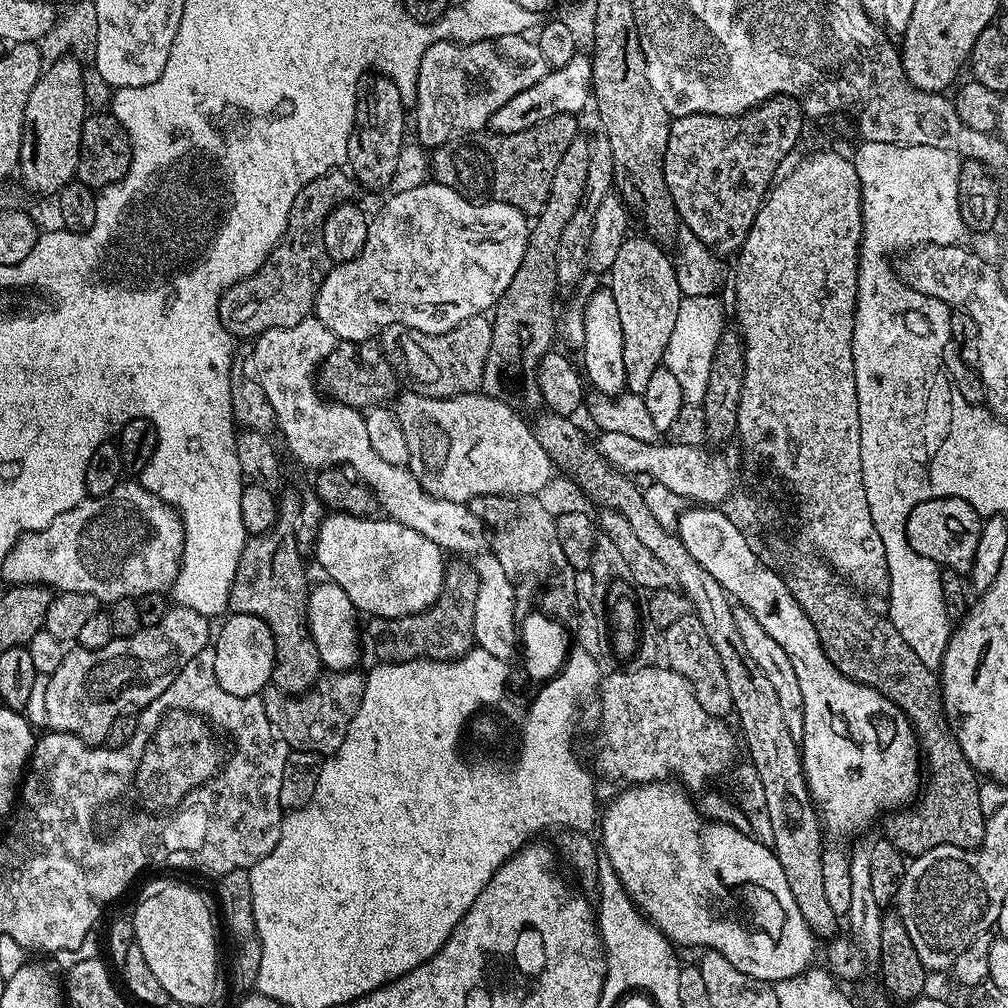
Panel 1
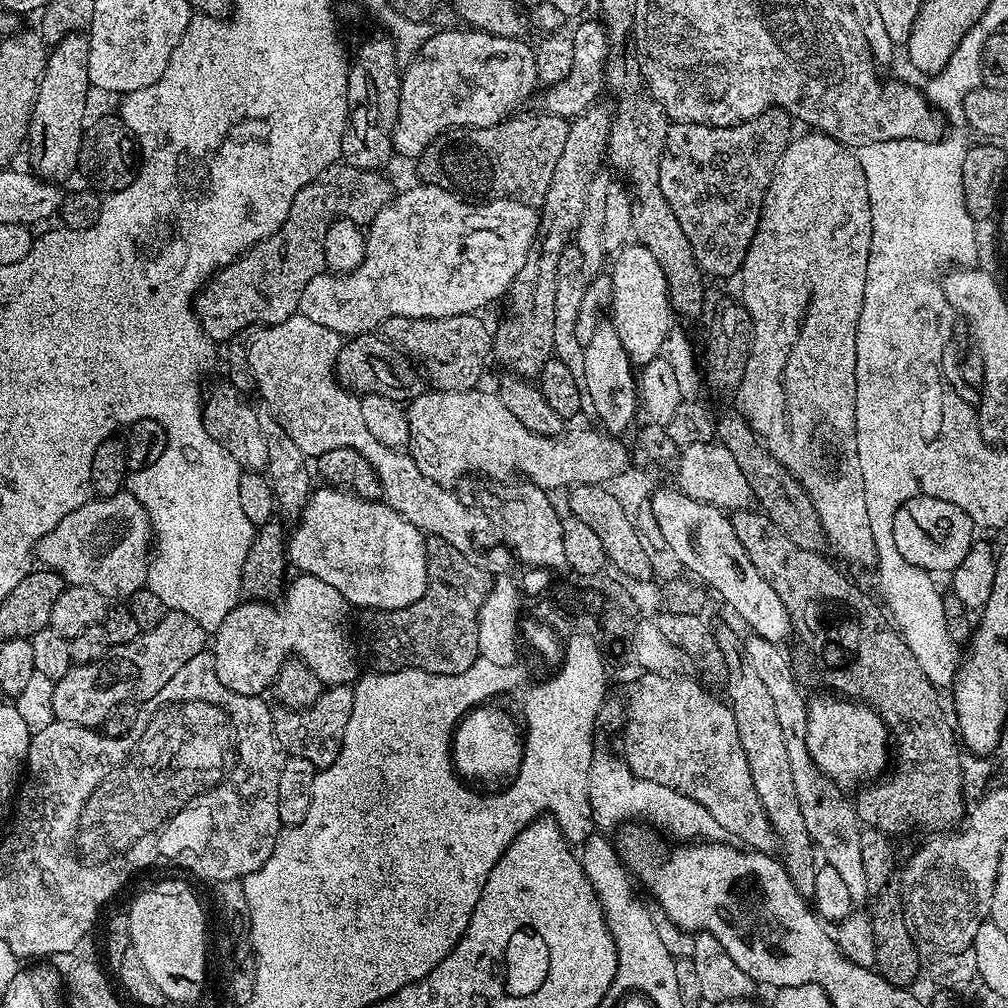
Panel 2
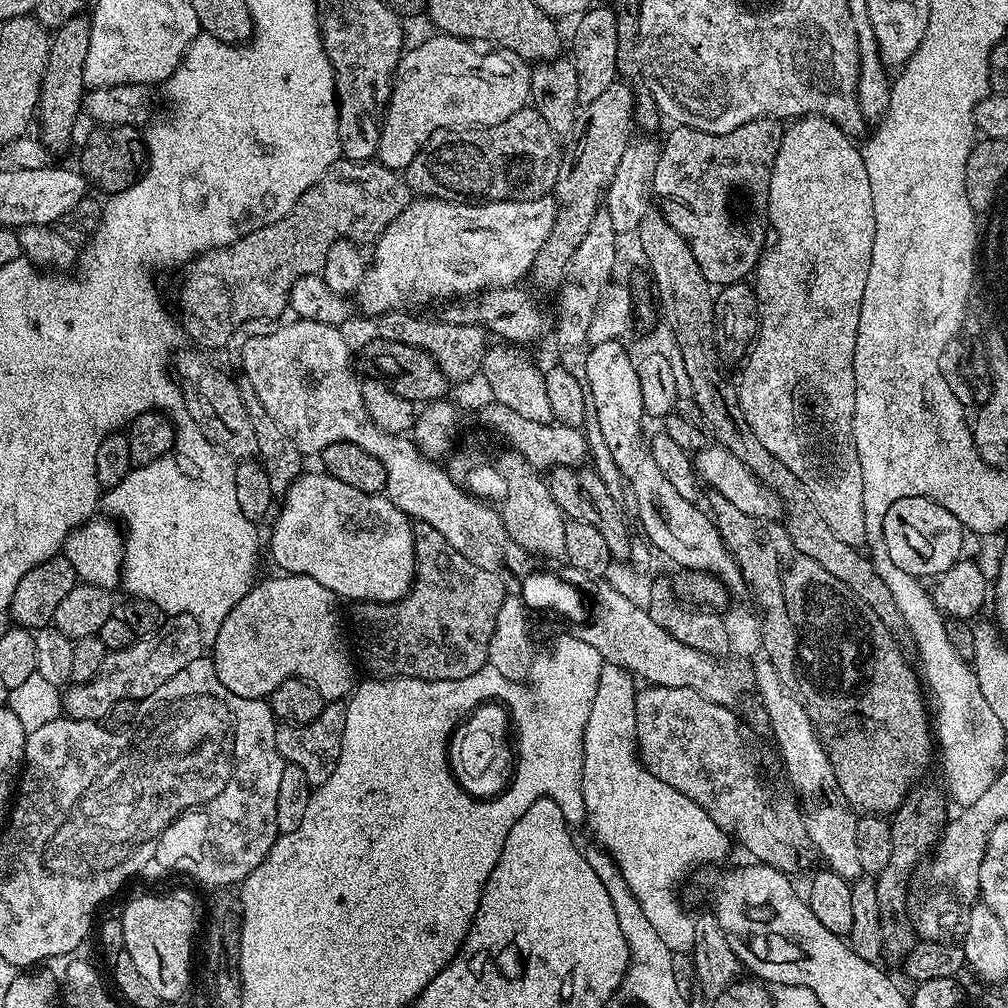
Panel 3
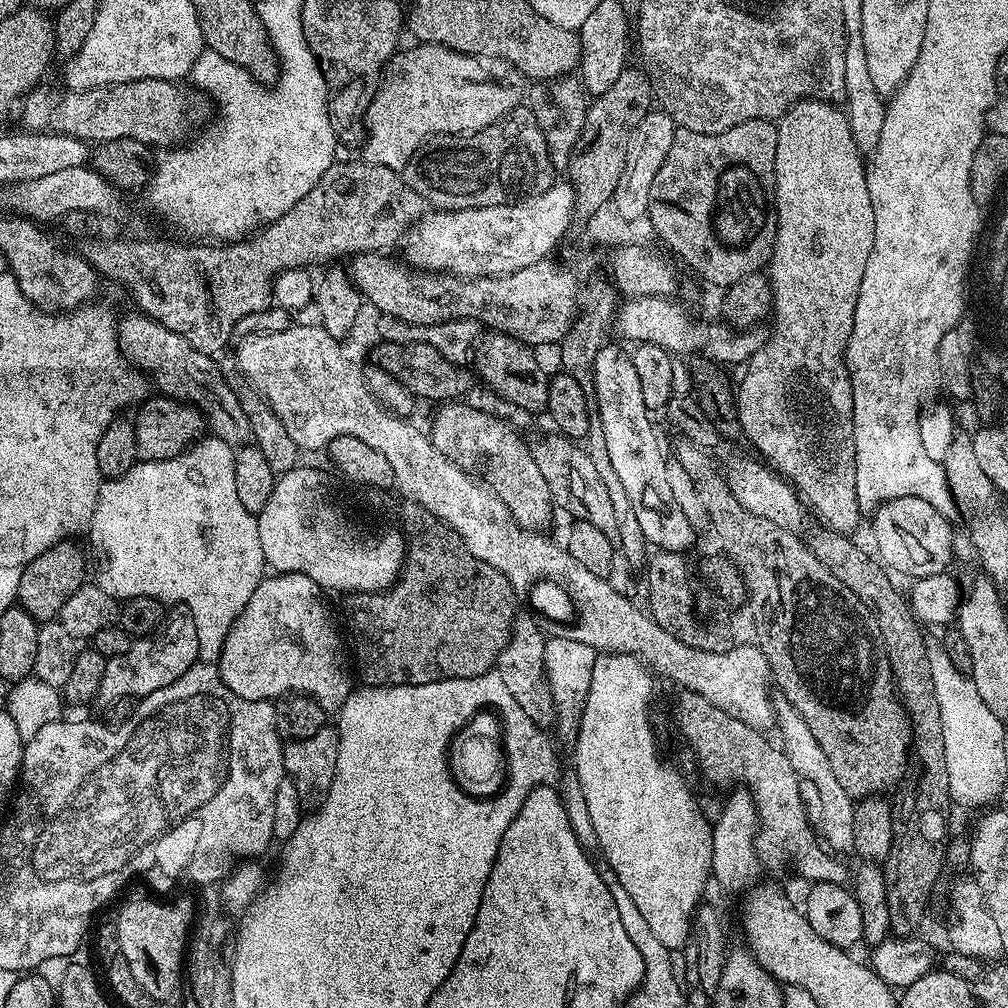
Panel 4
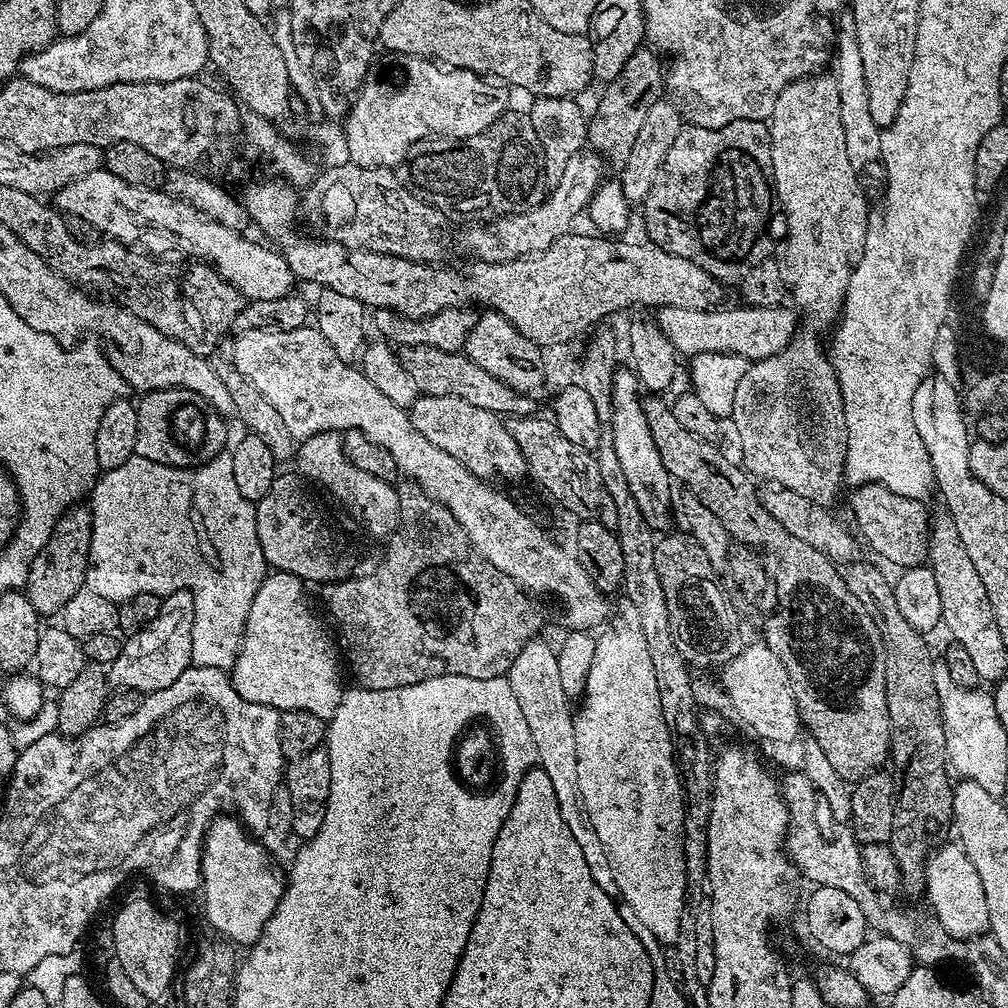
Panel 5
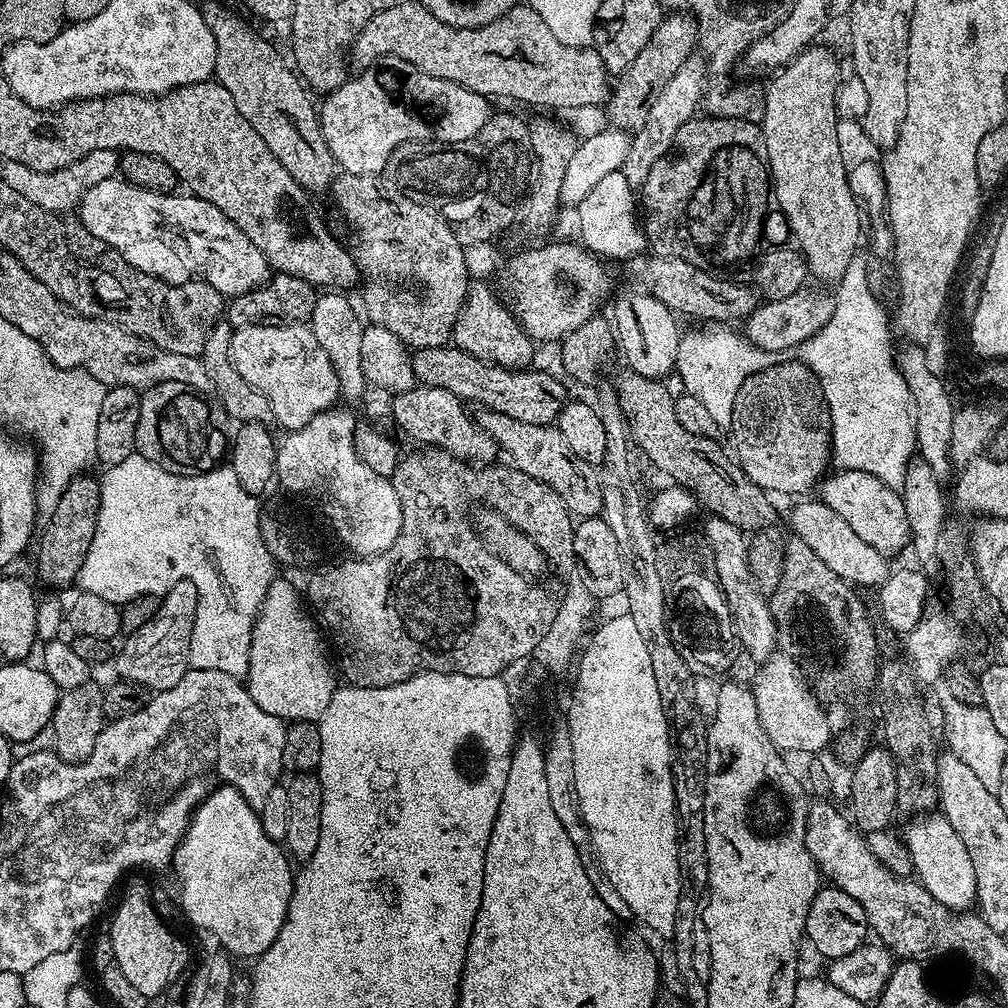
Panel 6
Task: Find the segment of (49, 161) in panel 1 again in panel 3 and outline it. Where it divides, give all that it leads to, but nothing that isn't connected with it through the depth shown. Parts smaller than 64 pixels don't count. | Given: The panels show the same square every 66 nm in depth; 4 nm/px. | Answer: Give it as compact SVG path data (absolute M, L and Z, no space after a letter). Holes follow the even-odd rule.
M84 14L70 18L70 22L66 22L51 33L38 105L38 128L40 124L38 136L44 147L49 150L64 148L71 142L76 119L82 116L82 105L86 95L84 67L86 54L90 54L91 33L92 21Z

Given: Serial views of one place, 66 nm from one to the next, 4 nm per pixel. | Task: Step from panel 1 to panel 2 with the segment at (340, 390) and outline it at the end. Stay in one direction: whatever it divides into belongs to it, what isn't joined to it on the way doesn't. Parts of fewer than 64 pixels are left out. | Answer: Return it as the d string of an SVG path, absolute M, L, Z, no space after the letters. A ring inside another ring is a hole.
M365 334L362 336L353 336L345 339L340 346L340 353L336 359L336 380L348 392L353 394L382 394L391 400L401 402L410 402L414 398L418 398L426 390L426 380L418 371L417 365L403 364L398 357L392 353L392 348L384 340L379 340L379 335Z

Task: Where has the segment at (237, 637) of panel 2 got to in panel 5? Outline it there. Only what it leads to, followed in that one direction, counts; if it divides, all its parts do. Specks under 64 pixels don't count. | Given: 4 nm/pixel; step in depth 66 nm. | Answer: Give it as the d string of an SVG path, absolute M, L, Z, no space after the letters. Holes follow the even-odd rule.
M273 571L265 575L262 586L258 588L258 593L250 604L244 623L243 642L240 644L235 666L230 669L230 679L238 694L248 702L268 705L279 712L306 709L329 720L340 705L344 693L342 653L329 625L326 622L325 625L314 612L306 588L305 581L289 572Z

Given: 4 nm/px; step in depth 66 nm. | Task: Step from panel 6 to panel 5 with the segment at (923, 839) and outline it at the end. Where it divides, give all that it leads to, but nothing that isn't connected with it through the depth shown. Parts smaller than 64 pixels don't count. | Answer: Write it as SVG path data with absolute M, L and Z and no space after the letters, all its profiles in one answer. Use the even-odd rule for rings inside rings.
M959 842L942 844L929 855L924 875L926 897L932 903L930 911L954 938L965 940L971 936L983 936L989 931L990 910L986 906L986 890L982 890L982 878L978 878L974 862L970 862L966 850Z

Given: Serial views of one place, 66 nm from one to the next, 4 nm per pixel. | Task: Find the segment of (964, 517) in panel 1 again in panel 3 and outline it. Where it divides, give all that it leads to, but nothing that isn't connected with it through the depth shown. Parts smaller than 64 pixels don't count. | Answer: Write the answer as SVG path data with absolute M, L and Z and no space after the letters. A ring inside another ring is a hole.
M925 496L900 498L894 502L893 508L900 508L900 524L888 524L888 517L885 516L883 538L898 570L906 570L906 574L911 576L937 578L961 559L966 532L959 516Z

